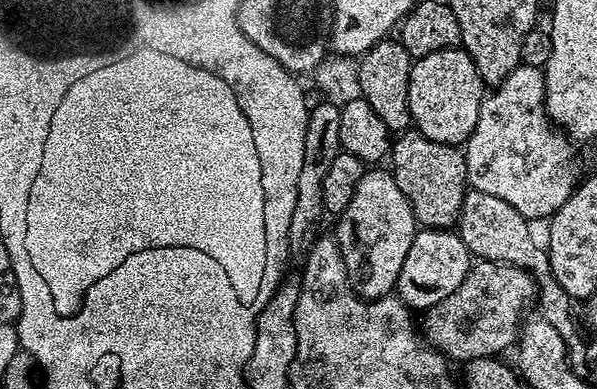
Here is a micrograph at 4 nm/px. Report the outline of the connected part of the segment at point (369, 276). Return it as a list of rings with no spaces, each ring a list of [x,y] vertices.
[[[384,168],[369,169],[358,180],[358,188],[352,193],[350,204],[338,216],[340,227],[334,231],[334,237],[340,244],[340,254],[344,257],[344,265],[349,271],[361,270],[358,293],[362,298],[387,298],[395,291],[398,272],[402,272],[402,263],[406,261],[406,252],[410,252],[410,244],[414,244],[414,236],[418,223],[406,196],[402,196],[402,188],[393,180],[391,173]]]

